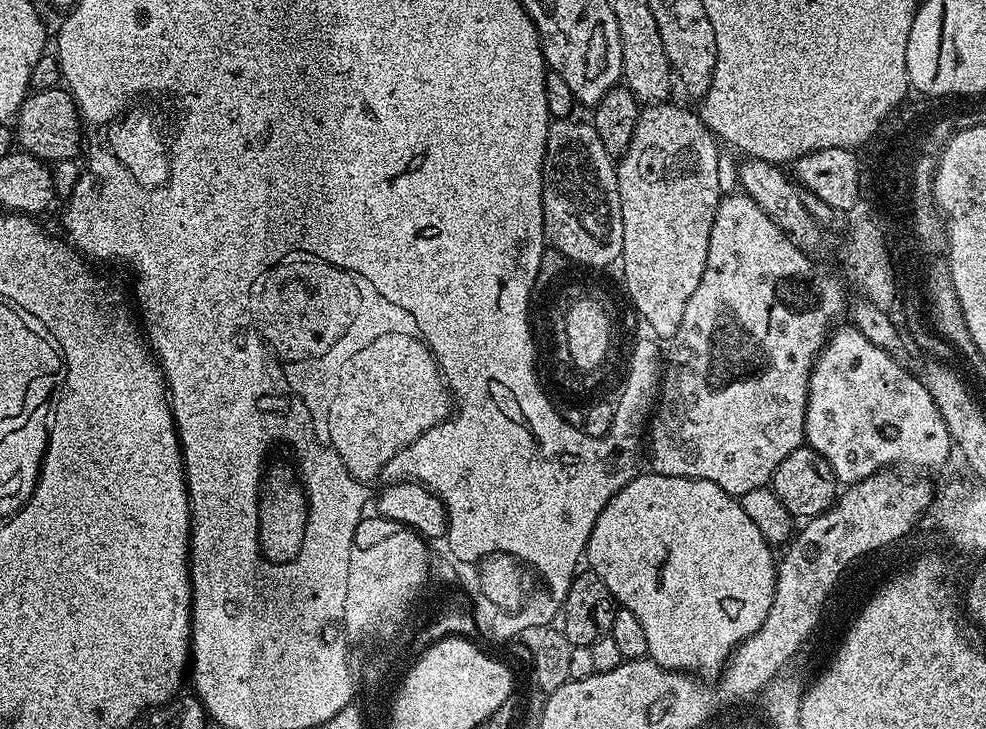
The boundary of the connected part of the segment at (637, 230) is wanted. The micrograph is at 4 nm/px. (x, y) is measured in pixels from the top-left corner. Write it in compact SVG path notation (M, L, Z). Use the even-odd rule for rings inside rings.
M672 103L650 104L641 111L638 126L634 126L634 138L630 138L630 146L616 165L618 194L625 201L628 281L636 298L638 316L652 327L651 335L656 338L671 338L676 335L678 326L682 326L686 302L690 302L690 294L698 290L698 282L702 282L706 270L710 230L714 230L714 218L722 199L721 145L695 111Z

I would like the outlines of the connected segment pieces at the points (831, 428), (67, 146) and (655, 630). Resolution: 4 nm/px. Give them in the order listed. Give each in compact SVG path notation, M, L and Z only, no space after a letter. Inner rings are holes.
M846 326L841 332L836 330L829 335L828 339L824 342L824 349L816 357L816 363L812 365L810 382L808 383L808 405L806 406L806 418L804 419L804 438L807 447L818 450L818 454L822 454L822 458L826 458L826 462L830 462L830 470L834 470L837 481L841 485L847 486L862 482L876 472L883 472L896 466L892 464L901 464L904 468L913 468L916 471L913 473L916 474L936 472L947 462L948 455L954 452L950 430L946 426L946 422L942 418L942 414L938 410L938 406L934 402L934 398L927 388L925 381L919 375L916 377L914 373L907 372L896 360L898 359L893 353L874 346L873 342L870 342L856 327Z
M67 87L41 88L24 99L24 104L14 117L14 140L23 151L29 152L42 161L72 160L82 152L82 112L72 101L73 93Z
M651 470L646 474L638 474L610 502L606 502L606 510L598 516L598 522L594 522L594 530L588 539L588 551L586 564L591 571L606 582L606 590L610 590L613 601L619 607L630 610L638 618L643 633L646 634L646 646L648 647L647 659L653 660L658 666L669 668L672 672L681 674L696 674L692 672L721 671L722 665L732 655L735 648L750 634L757 632L762 622L767 618L772 600L776 596L776 570L777 561L772 561L773 545L762 536L762 532L750 520L749 515L743 510L741 501L731 496L726 490L719 488L709 480L691 480L685 476L663 476L661 472Z

